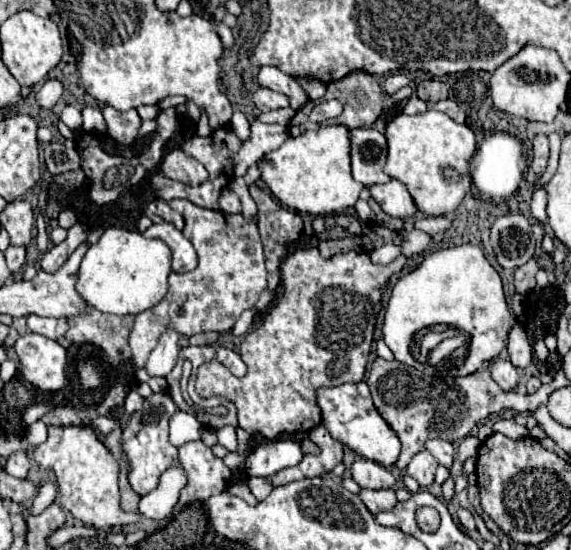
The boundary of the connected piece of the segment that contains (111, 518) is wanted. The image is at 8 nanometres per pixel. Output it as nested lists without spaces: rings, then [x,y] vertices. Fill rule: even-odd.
[[[48,427],[48,439],[34,449],[34,459],[40,467],[48,469],[58,483],[58,497],[62,507],[68,509],[84,525],[110,529],[136,523],[138,513],[120,511],[118,493],[118,465],[108,453],[104,443],[90,427]]]

